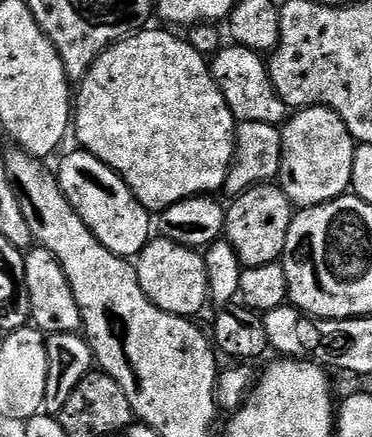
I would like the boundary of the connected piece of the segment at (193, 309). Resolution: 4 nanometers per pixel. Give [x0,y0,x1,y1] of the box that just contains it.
[134,238,210,318]

